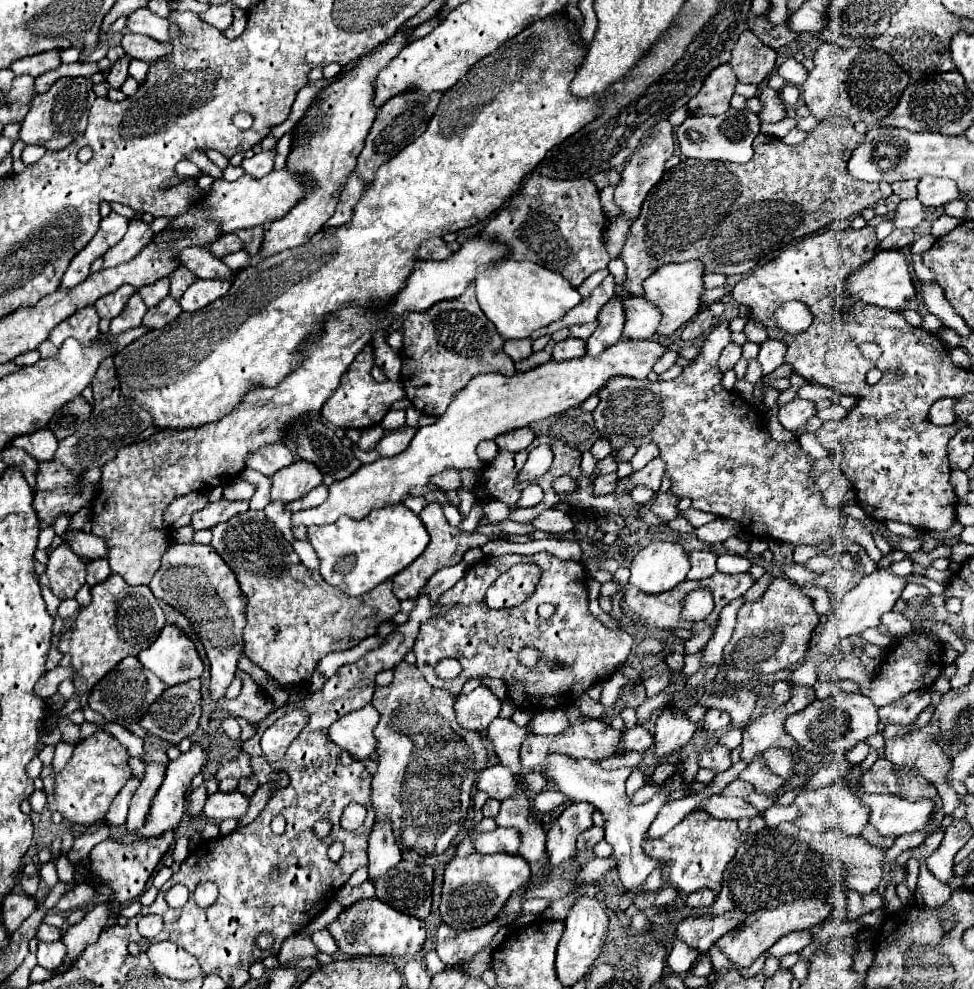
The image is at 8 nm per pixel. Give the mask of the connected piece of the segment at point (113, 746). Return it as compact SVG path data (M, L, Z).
M98 730L86 740L80 740L74 748L74 754L70 762L64 766L64 770L56 776L56 792L48 796L48 808L58 810L64 818L76 824L90 826L94 822L104 820L112 800L120 792L120 788L130 778L130 766L128 766L128 752L126 748L108 732Z

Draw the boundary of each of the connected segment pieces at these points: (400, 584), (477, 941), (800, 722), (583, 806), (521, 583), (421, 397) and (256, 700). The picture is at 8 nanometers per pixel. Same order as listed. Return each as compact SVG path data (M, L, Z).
M430 502L422 512L420 512L420 520L424 522L424 526L426 526L426 530L428 530L428 534L430 534L430 544L426 546L426 550L406 568L406 570L402 570L402 574L396 574L394 578L392 578L392 582L394 582L394 594L400 598L400 600L406 600L406 598L416 598L418 594L420 594L420 590L422 590L422 586L428 582L428 578L432 576L432 574L436 574L438 570L442 570L442 568L446 568L446 566L454 566L454 564L458 564L458 562L462 562L462 556L466 554L466 550L470 550L470 548L480 548L480 546L484 546L488 540L492 540L492 538L488 538L488 536L482 536L482 534L478 534L478 532L462 532L462 530L458 530L458 528L452 528L450 524L448 524L448 520L444 518L444 514L442 514L442 504L440 502Z
M490 922L482 928L456 932L450 926L442 924L436 934L436 952L444 966L458 966L462 962L470 962L472 956L482 950L500 928L500 922Z
M842 692L842 702L838 702L836 698L828 698L828 700L816 700L812 702L806 710L786 718L786 732L800 744L802 750L812 752L812 754L826 754L832 752L832 746L838 738L842 738L846 734L846 750L852 748L854 744L868 740L872 734L878 732L878 708L870 702L870 698L862 696L862 694L848 694Z
M572 802L566 806L560 818L556 818L552 828L546 832L546 850L550 854L548 870L570 860L576 854L576 838L580 832L592 826L592 812L594 806L586 802Z
M534 562L516 564L514 568L506 570L498 576L488 592L486 592L486 604L494 610L498 608L512 608L522 604L526 598L530 598L538 586L540 580L540 566Z
M474 284L458 298L442 300L424 312L408 312L402 330L402 386L406 398L424 414L444 414L454 394L458 394L476 374L496 372L512 376L516 373L514 362L502 350L502 336L476 302Z
M238 670L236 676L242 680L242 692L240 692L240 696L234 699L220 698L218 702L221 708L228 710L232 716L246 718L248 722L264 720L264 716L268 716L272 712L270 698L264 696L262 688L256 686L256 682L248 674Z

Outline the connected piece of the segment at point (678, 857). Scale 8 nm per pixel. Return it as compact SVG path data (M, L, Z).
M696 810L690 812L690 816L686 816L662 838L644 840L642 848L646 856L664 860L662 864L668 870L668 880L680 894L692 894L702 888L718 892L722 884L722 874L728 862L734 858L736 848L742 844L742 840L744 836L740 834L734 820L716 820L702 810Z

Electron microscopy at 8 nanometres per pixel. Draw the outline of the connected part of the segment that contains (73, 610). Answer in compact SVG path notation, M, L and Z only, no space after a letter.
M62 600L62 604L60 604L60 608L58 608L58 614L60 614L60 618L70 618L70 616L74 616L74 614L78 614L82 610L82 606L78 604L78 600Z

